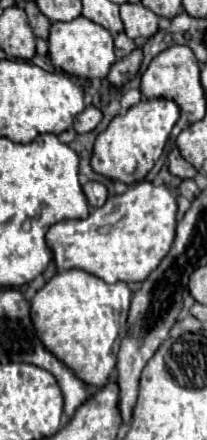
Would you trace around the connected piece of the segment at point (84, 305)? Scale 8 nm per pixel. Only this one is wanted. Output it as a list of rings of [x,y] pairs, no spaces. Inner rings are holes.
[[[64,270],[50,278],[32,298],[32,322],[44,346],[76,372],[88,386],[102,388],[114,372],[116,354],[126,334],[132,292],[128,284],[106,284],[84,270]]]

